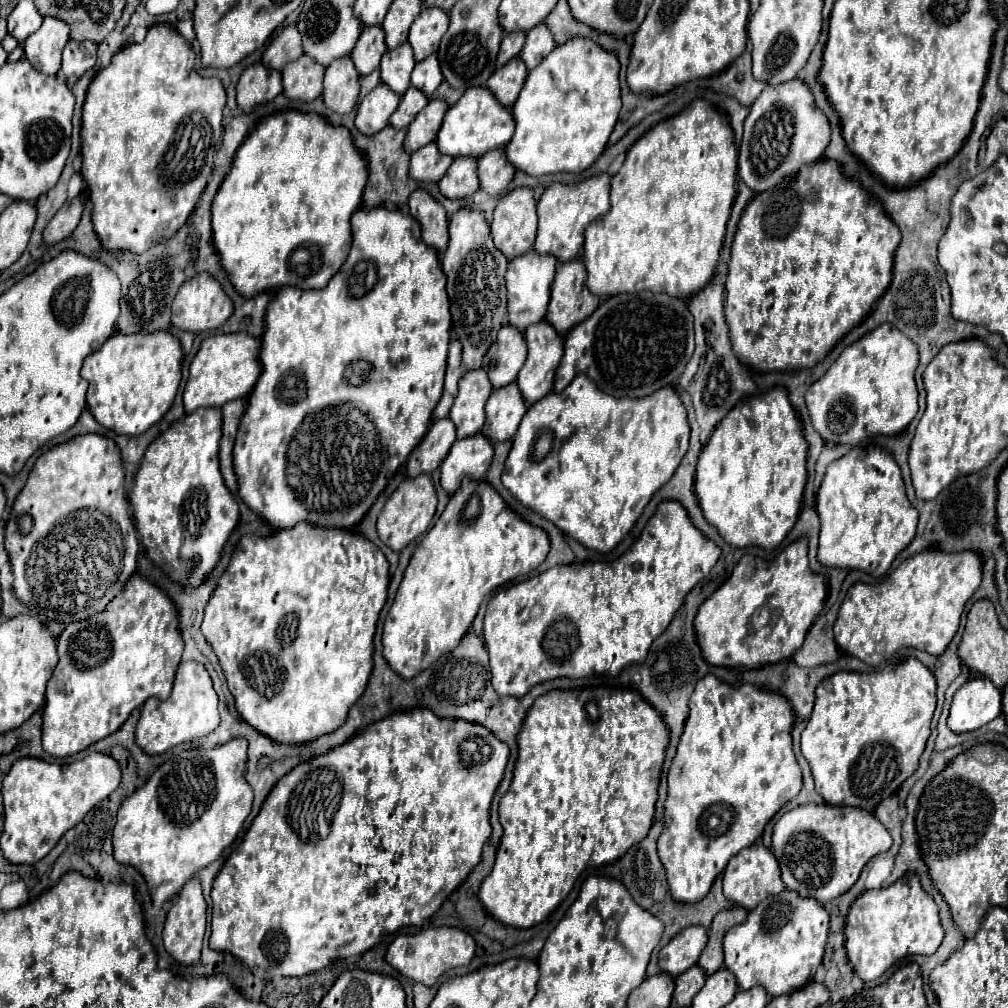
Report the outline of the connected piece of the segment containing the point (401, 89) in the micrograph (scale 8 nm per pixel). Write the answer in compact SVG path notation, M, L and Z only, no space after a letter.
M403 43L397 49L391 49L381 59L381 81L395 91L397 95L403 95L407 91L409 75L415 67L415 59L411 53L411 45Z

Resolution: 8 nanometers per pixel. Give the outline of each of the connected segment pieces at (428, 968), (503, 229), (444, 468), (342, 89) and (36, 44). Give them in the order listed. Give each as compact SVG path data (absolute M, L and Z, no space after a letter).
M437 927L437 929L421 931L417 935L399 935L389 945L385 961L407 979L433 987L445 971L461 965L469 965L473 955L475 955L475 941L469 933L455 927Z
M517 187L499 199L491 221L491 235L495 247L507 259L519 257L533 247L537 237L535 207L537 201L529 187Z
M481 433L455 441L441 465L441 487L453 495L465 477L471 481L481 481L491 465L491 457L493 445Z
M349 57L335 59L325 69L325 89L323 103L335 113L351 113L359 97L359 73Z
M47 17L41 25L41 29L37 29L33 35L27 37L25 41L25 57L27 61L41 73L45 75L55 75L61 67L61 49L63 45L69 41L69 25L61 19L53 19L53 17Z

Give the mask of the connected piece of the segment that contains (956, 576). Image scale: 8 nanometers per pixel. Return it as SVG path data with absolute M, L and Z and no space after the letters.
M929 549L929 551L917 553L905 559L889 575L889 579L877 585L857 583L847 591L839 607L837 621L833 625L835 641L845 653L859 657L863 663L873 665L873 667L879 665L883 659L889 659L895 651L903 647L915 647L931 655L941 655L951 643L959 627L959 619L961 619L967 599L977 591L979 585L981 585L981 559L975 551L967 549L967 551L957 551L957 553L943 553L937 549Z

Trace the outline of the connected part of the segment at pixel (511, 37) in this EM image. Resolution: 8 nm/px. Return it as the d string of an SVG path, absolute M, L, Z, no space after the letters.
M517 31L517 33L505 33L503 41L501 41L501 49L497 55L497 69L503 67L507 61L515 59L519 55L519 51L523 49L523 41L525 41L525 33Z

